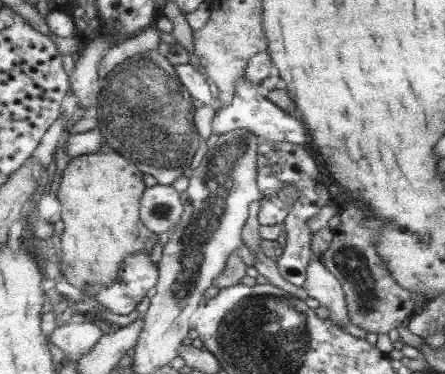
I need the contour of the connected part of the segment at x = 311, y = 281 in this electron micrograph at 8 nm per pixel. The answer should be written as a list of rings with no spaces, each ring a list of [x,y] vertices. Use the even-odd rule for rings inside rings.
[[[317,257],[311,258],[306,268],[306,277],[302,284],[308,297],[314,298],[330,312],[328,319],[337,327],[347,324],[347,311],[343,301],[343,291],[337,279],[319,262]]]

